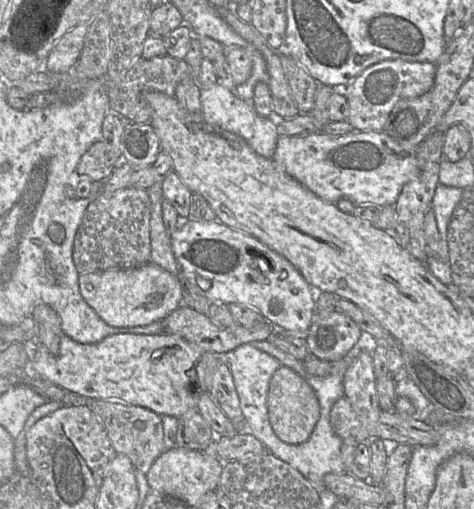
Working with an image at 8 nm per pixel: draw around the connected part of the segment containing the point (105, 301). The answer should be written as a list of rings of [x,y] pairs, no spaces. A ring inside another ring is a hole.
[[[153,263],[131,269],[109,269],[78,276],[80,294],[109,326],[136,327],[162,321],[182,304],[177,276]]]

